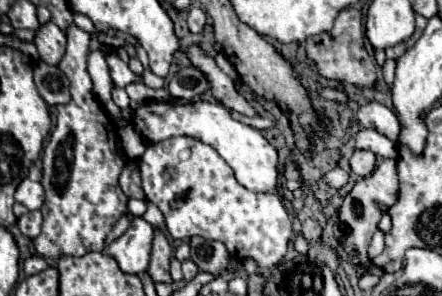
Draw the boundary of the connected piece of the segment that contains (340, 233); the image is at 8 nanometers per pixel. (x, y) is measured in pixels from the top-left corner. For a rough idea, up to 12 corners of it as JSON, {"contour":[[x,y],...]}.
{"contour":[[396,160],[346,194],[334,240],[352,266],[382,276],[368,244],[382,206],[398,200]]}

